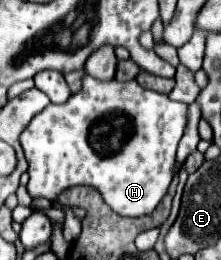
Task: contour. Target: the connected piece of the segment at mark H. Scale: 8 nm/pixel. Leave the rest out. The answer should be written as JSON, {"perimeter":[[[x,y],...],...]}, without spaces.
{"perimeter":[[[86,74],[82,90],[72,94],[64,104],[50,104],[36,114],[20,136],[24,156],[28,162],[28,194],[32,198],[48,198],[56,202],[60,192],[72,186],[96,188],[104,202],[120,216],[146,216],[164,198],[172,176],[176,146],[186,126],[186,104],[172,102],[166,94],[142,88],[136,80],[130,82],[102,82]]]}

